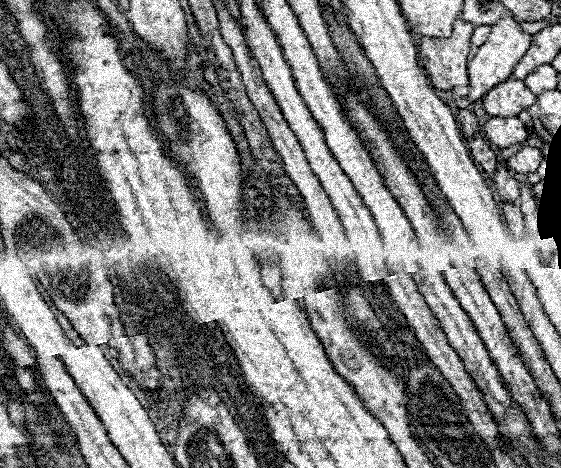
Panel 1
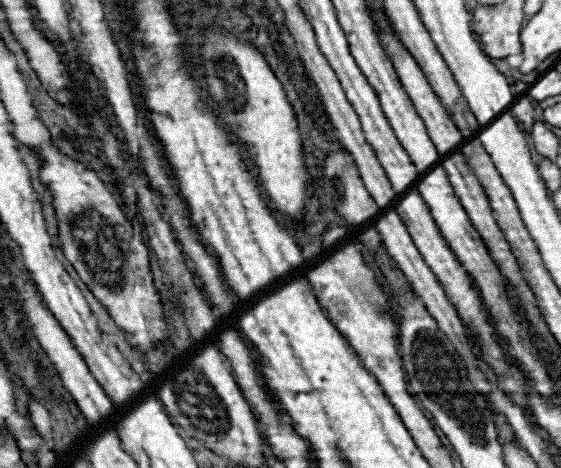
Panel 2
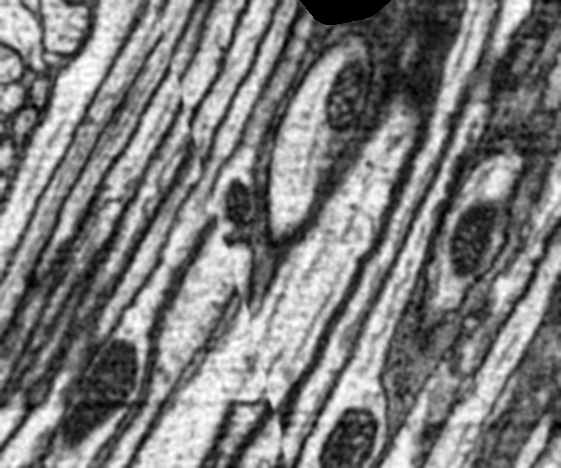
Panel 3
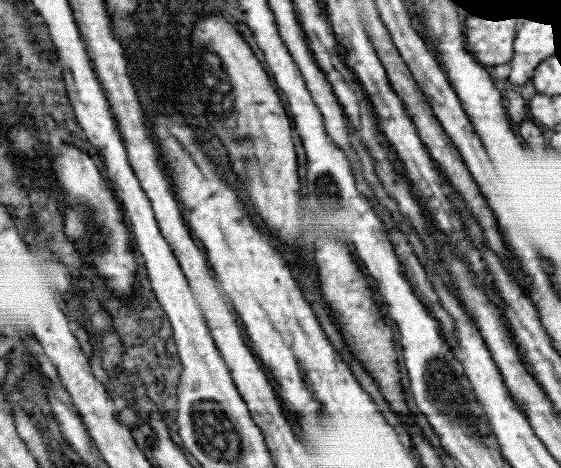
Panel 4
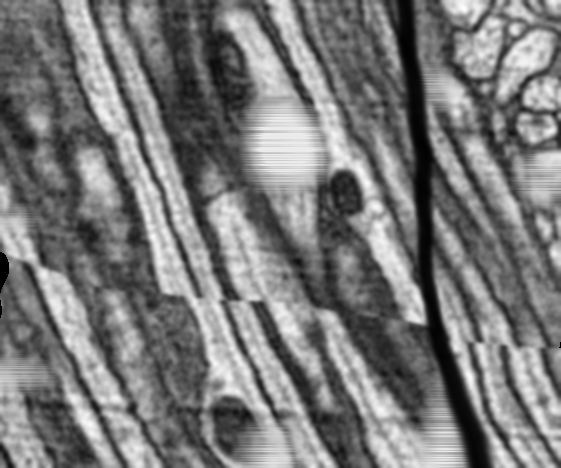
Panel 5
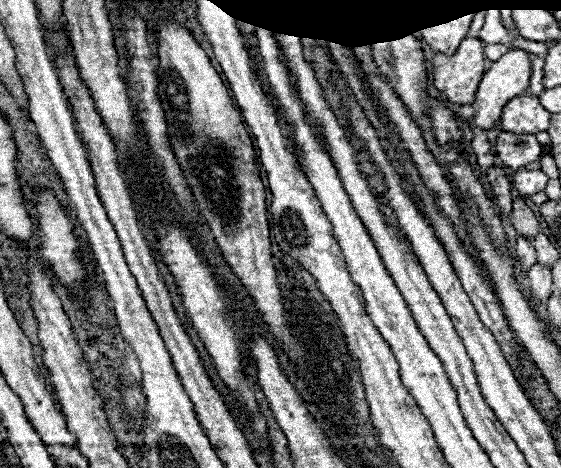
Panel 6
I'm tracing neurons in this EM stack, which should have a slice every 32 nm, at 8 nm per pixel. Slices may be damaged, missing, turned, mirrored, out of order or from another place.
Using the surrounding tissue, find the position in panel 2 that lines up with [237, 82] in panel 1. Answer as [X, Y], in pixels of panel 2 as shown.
[291, 45]

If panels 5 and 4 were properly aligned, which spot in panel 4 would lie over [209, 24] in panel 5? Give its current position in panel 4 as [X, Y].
[189, 31]

